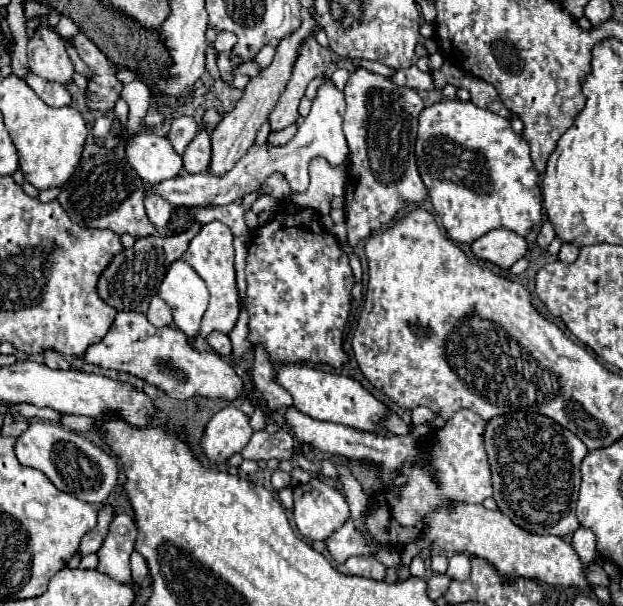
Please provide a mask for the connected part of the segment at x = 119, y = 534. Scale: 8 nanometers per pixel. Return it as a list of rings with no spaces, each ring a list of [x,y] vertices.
[[[119,514],[113,518],[109,526],[109,534],[99,548],[99,566],[103,574],[109,574],[117,582],[125,582],[133,586],[131,578],[131,568],[129,568],[129,556],[133,552],[133,544],[137,538],[137,528],[131,516]]]

